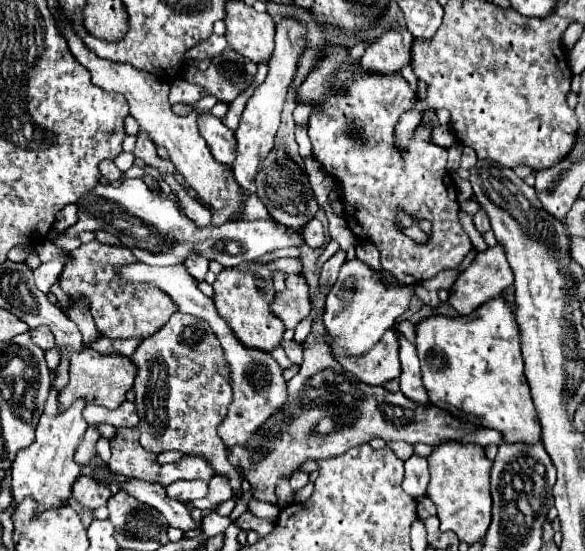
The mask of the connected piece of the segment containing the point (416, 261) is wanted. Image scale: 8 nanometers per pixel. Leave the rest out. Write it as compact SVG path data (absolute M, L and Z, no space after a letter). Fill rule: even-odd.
M329 46L329 52L323 58L323 62L301 84L297 104L307 104L307 102L323 96L331 88L339 86L341 80L349 80L349 92L339 92L337 96L331 96L323 106L313 108L313 112L309 116L309 138L311 138L311 146L313 146L313 158L343 188L343 202L345 202L345 212L343 214L345 214L347 226L351 228L351 232L359 240L373 242L379 248L379 254L381 254L381 268L391 272L399 280L405 280L405 284L423 282L423 280L433 278L441 270L457 268L461 264L461 260L465 258L465 254L473 246L471 246L469 236L465 234L465 230L459 222L457 198L453 198L453 192L451 192L451 200L449 200L449 192L447 192L447 186L445 186L445 182L447 182L447 170L445 170L447 150L431 144L431 126L423 124L415 130L409 152L397 152L393 148L393 142L391 142L393 140L393 128L395 128L401 112L413 108L413 104L417 102L415 92L411 92L411 88L403 80L403 76L393 76L393 80L381 80L381 76L361 76L361 72L353 72L353 70L357 70L357 62L349 64L347 70L339 72L337 78L327 82L331 72L345 58L347 58L345 48ZM397 208L405 210L407 214L413 214L417 220L419 218L429 220L433 224L431 242L419 246L411 238L407 238L403 232L399 232L395 228L395 220L397 220L395 210Z

